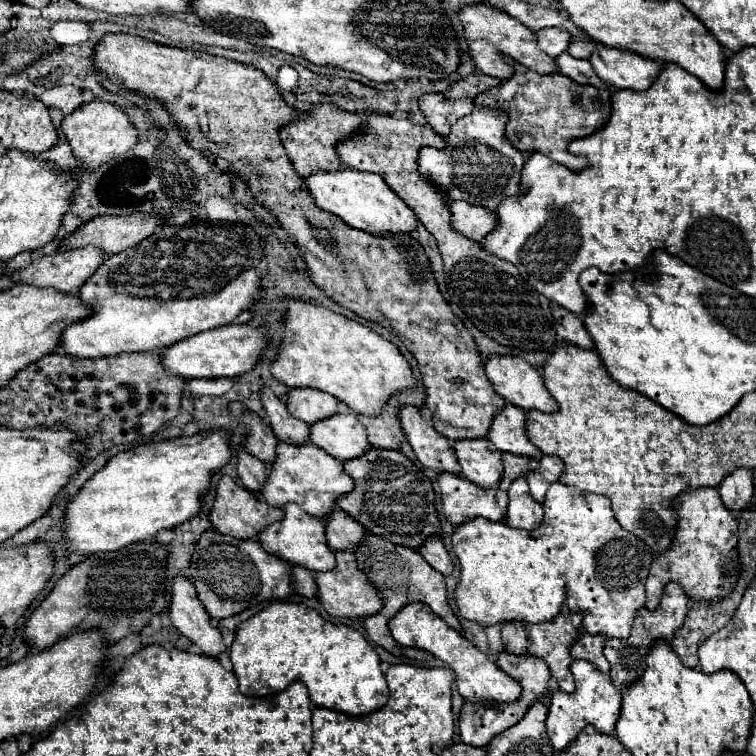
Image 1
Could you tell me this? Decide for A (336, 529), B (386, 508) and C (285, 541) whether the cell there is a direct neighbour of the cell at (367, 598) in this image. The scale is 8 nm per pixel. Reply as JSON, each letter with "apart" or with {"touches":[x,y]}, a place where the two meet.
{"A":{"touches":[345,551]},"B":"apart","C":{"touches":[328,570]}}

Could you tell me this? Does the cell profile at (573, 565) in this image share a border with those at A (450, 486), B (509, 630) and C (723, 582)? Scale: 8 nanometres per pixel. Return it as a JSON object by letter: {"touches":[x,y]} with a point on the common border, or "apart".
{"A":{"touches":[480,517]},"B":{"touches":[514,620]},"C":{"touches":[646,580]}}

